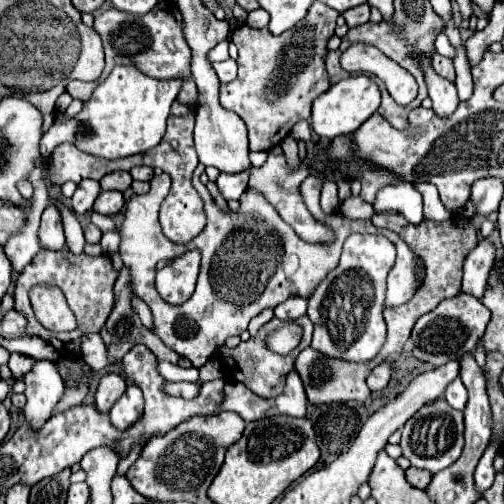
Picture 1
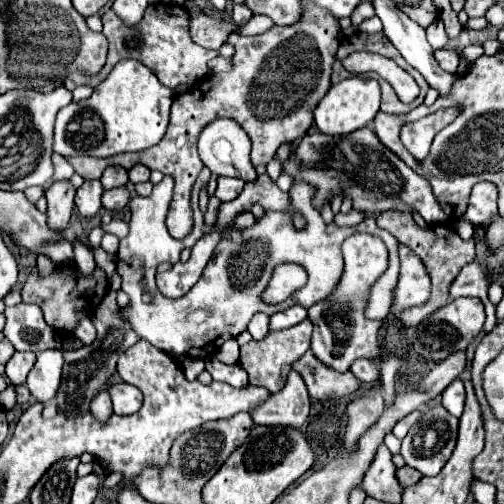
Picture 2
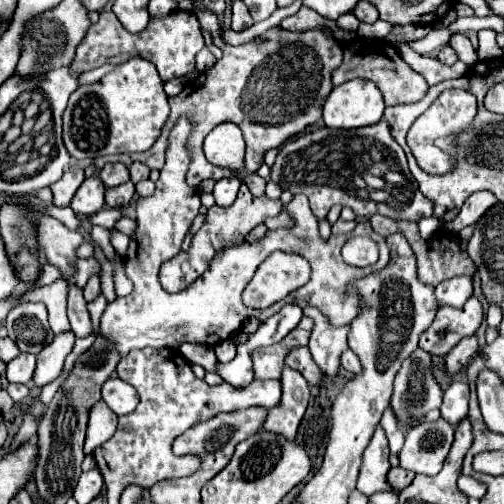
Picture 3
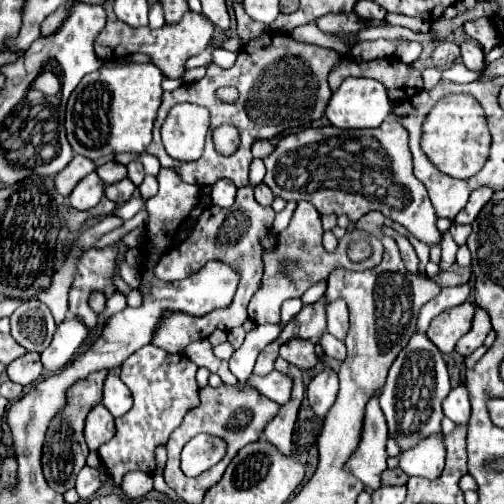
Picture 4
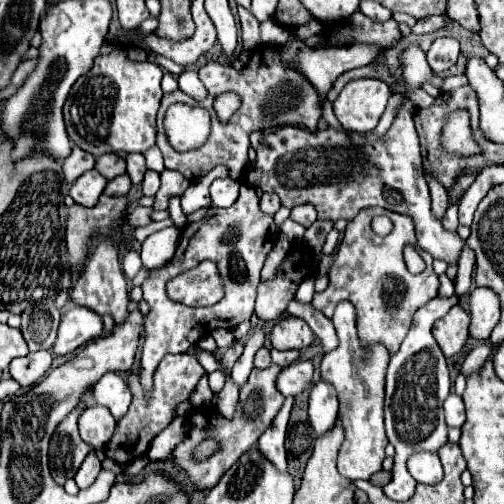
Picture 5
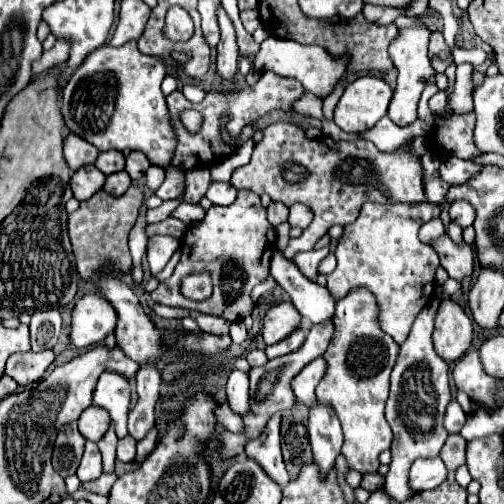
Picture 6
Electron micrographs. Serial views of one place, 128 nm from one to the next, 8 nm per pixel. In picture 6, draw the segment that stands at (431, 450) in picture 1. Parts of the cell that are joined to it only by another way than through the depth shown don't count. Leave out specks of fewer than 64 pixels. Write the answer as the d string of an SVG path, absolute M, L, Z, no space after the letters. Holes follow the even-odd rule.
M438 456L414 460L412 470L410 470L412 490L416 490L416 492L432 490L432 488L440 486L444 480L446 480L446 466Z

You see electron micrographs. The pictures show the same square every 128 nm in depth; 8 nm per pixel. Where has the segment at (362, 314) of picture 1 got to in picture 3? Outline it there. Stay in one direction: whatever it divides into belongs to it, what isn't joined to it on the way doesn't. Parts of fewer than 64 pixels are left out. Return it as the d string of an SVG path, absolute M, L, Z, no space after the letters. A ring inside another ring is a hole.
M354 236L344 244L341 255L347 264L364 268L378 262L378 246L368 236ZM324 314L312 318L314 328L310 334L310 352L314 362L326 376L336 376L340 368L340 356L348 350L348 328L350 326L332 326Z

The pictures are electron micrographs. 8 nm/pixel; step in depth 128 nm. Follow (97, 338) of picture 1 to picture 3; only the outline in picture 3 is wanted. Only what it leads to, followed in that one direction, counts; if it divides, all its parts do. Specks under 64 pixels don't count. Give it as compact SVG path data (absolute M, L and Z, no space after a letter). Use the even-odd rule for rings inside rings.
M70 284L70 292L68 292L68 320L72 326L72 332L82 338L82 336L90 336L94 332L90 314L86 310L86 300L82 296L82 290L74 284Z

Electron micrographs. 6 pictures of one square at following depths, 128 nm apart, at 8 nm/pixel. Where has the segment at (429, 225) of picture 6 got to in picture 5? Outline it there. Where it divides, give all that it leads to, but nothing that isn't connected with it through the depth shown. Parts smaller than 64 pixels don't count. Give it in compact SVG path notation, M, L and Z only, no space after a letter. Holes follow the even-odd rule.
M426 178L428 186L430 186L430 194L432 194L432 212L434 216L442 218L446 212L446 194L444 188L440 188L438 182L434 182L434 178Z

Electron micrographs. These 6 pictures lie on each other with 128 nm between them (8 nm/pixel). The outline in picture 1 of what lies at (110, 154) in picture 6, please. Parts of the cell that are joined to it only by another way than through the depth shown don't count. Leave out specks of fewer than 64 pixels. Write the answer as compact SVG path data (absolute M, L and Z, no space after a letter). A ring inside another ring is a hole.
M110 172L110 174L106 174L100 180L102 190L118 190L118 192L124 192L130 184L132 184L130 172Z

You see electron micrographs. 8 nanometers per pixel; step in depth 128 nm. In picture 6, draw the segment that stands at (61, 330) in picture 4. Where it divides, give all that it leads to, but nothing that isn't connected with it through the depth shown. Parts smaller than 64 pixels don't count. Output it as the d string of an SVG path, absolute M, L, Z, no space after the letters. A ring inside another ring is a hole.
M96 294L82 296L72 310L70 324L70 342L76 348L86 348L114 332L116 328L116 312L108 300Z

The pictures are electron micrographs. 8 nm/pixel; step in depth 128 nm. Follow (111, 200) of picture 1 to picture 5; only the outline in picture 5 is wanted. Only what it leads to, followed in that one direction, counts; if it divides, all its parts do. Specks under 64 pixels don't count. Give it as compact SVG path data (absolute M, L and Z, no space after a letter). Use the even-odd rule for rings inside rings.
M122 174L122 176L116 176L114 180L110 180L110 182L106 184L104 194L106 194L106 196L126 196L128 190L130 190L130 186L132 186L130 176L128 176L128 174Z

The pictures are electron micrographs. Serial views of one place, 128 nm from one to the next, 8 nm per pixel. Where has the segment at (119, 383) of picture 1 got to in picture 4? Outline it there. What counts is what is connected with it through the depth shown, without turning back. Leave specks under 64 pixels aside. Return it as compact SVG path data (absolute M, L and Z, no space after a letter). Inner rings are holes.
M102 404L90 410L86 418L84 436L90 450L98 450L104 442L108 442L114 436L114 416Z

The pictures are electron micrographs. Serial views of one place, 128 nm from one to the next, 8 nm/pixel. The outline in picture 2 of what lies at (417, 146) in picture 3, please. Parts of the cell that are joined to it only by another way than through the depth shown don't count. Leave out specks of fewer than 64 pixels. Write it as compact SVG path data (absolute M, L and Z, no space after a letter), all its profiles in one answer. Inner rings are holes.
M418 120L412 124L404 124L400 128L400 140L402 144L412 152L412 156L416 160L424 160L424 156L430 150L432 138L436 136L438 130L428 130L428 122L426 120Z

